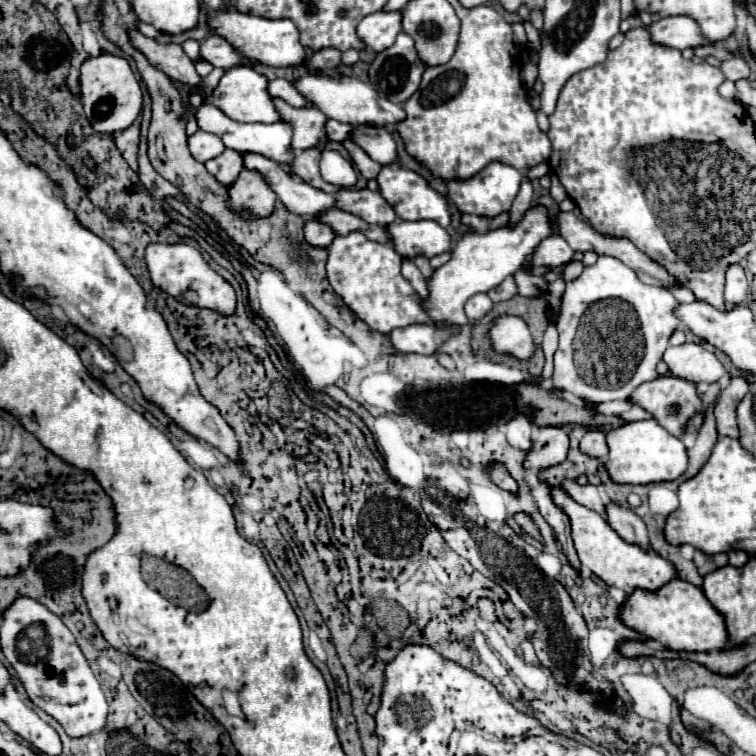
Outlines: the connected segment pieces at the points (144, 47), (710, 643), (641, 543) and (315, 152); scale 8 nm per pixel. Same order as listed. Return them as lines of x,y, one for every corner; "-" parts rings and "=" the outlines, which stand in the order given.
137,28
127,30
129,44
137,48
157,70
167,74
171,80
183,82
191,88
203,88
203,80
195,72
191,58
181,50
179,44
159,44
155,38
143,36
=
673,578
655,592
635,588
621,604
619,618
627,628
675,652
711,652
727,646
727,628
723,616
711,608
711,602
703,596
701,588
679,578
=
607,504
607,514
609,514
609,524
611,528
627,542
627,544
635,544
643,550
651,550
649,544
649,536
647,536
647,528
645,522
635,516
631,510
621,508
617,504
=
315,146
315,148
309,148
309,150
303,150
303,152
297,152
295,154
295,160
291,164
291,172
295,176
299,176
303,182
327,192
327,194
335,194
339,188
333,186
333,184
327,184
321,174
319,174
319,158
321,158
321,152
323,148
321,146

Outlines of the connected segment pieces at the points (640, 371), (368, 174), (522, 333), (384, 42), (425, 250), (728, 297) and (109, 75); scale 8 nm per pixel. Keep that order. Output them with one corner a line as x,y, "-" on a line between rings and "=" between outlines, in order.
599,256
593,266
585,266
581,276
567,282
565,288
561,316
557,320
559,348
553,356
553,392
569,392
585,402
613,402
627,400
639,384
655,380
659,376
655,368
669,346
669,336
679,326
679,320
673,316
675,304
677,300
665,288
643,284
619,258
=
345,140
343,142
343,146
345,146
345,150
349,152
349,156
351,156
351,160
355,162
355,166
357,166
357,170
361,172
361,176
365,178
365,180
373,180
377,174
379,174
379,170
381,170
381,164
377,164
375,160
371,160
357,144
353,144
351,140
=
499,316
489,330
491,346
497,354
509,354
519,360
531,360
531,332
519,316
=
375,12
357,26
359,40
375,54
389,48
401,32
401,12
=
433,220
391,222
387,224
387,232
391,236
395,252
403,258
433,258
451,248
451,238
447,230
435,224
=
731,264
727,268
727,288
725,288
725,302
727,304
743,304
749,296
749,282
745,270
739,264
=
101,54
97,58
87,58
81,66
79,74
79,88
81,88
81,104
83,110
93,126
93,130
101,134
113,134
129,128
141,112
141,86
131,72
129,64
121,56

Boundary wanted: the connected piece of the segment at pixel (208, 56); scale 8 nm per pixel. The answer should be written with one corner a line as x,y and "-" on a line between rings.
215,34
207,36
207,38
201,42
199,58
201,58
203,62
209,62
211,66
223,68
223,70
229,70
229,68
233,68
233,66
237,66
237,64
247,64
247,66
249,66
249,64
257,64
257,62
251,62
251,60
239,56
227,40
223,40
221,36
215,36

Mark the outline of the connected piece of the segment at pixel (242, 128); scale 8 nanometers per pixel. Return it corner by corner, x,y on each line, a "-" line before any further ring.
203,102
197,112
195,112
195,120
199,130
215,134
221,138
221,142
225,144
225,148
233,148
237,152
255,152
261,156
267,156
279,164
285,164
289,158
293,158
295,150
291,148
291,126
283,124
283,122
275,122
275,124
241,124
235,120
227,120
227,116
223,116
223,112
219,112
217,108
211,108
211,104

